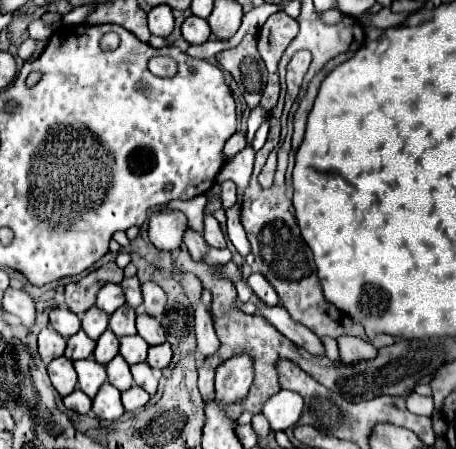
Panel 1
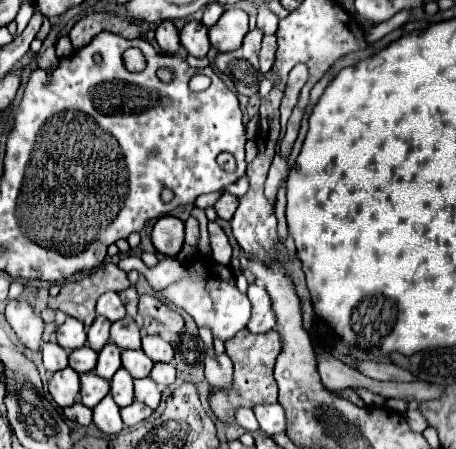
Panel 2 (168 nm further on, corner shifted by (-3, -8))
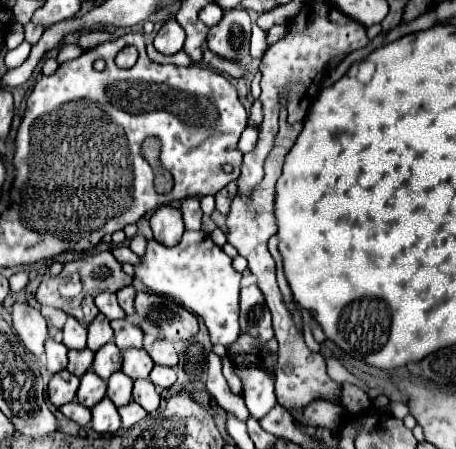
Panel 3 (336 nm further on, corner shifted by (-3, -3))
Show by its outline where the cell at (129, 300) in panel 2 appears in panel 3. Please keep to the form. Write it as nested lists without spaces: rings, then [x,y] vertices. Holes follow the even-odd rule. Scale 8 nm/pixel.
[[[127,285],[127,287],[123,287],[123,289],[119,289],[119,291],[117,291],[119,305],[123,307],[123,311],[125,311],[127,315],[133,315],[133,313],[135,313],[135,305],[133,305],[135,295],[137,295],[137,291],[135,291],[135,287],[133,287],[133,285]]]

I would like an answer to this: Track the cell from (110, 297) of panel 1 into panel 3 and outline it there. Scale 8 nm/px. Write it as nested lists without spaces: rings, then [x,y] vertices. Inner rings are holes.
[[[103,291],[97,299],[95,299],[97,309],[107,317],[107,319],[123,319],[125,311],[119,307],[117,303],[117,295],[111,291]]]

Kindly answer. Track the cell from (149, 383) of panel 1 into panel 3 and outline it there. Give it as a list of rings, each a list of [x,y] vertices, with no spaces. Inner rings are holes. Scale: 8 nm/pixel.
[[[137,379],[133,385],[133,399],[145,407],[147,413],[157,411],[159,407],[159,393],[151,379]]]

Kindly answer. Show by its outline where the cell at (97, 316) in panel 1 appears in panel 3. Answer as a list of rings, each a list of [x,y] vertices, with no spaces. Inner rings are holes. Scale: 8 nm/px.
[[[99,313],[99,315],[91,321],[91,325],[89,325],[87,347],[89,347],[91,351],[97,351],[97,349],[101,349],[105,343],[109,343],[111,339],[113,339],[113,329],[111,329],[111,325],[109,325],[109,319],[107,319],[103,313]]]

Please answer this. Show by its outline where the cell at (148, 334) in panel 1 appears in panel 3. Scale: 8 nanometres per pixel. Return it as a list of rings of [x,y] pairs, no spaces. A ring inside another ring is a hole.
[[[157,339],[151,349],[149,349],[149,357],[157,363],[157,365],[167,365],[167,367],[175,367],[177,365],[177,351],[173,347],[171,341],[167,339]]]

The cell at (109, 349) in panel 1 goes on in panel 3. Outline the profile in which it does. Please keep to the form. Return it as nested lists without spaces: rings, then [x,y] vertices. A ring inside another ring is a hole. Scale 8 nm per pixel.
[[[107,343],[103,345],[97,353],[95,353],[95,361],[93,361],[93,369],[95,373],[107,381],[115,371],[121,369],[121,351],[119,347],[115,347],[115,343]]]

